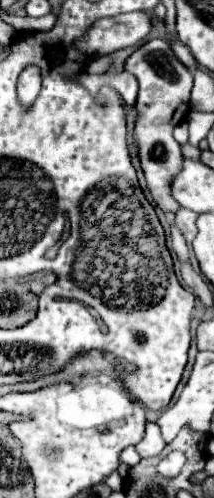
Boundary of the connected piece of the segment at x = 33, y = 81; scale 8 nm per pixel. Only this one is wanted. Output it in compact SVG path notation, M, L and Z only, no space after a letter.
M29 64L29 66L25 66L25 78L19 78L19 82L17 82L19 100L25 106L29 106L37 98L39 90L41 90L41 72L35 64Z

